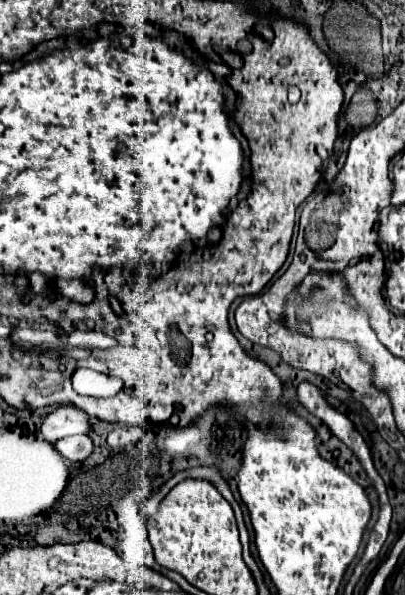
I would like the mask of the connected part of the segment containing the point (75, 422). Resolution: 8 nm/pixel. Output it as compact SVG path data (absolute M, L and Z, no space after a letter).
M59 405L55 411L51 411L41 427L47 441L57 441L59 437L67 435L89 435L91 423L89 415L75 407L75 405Z

